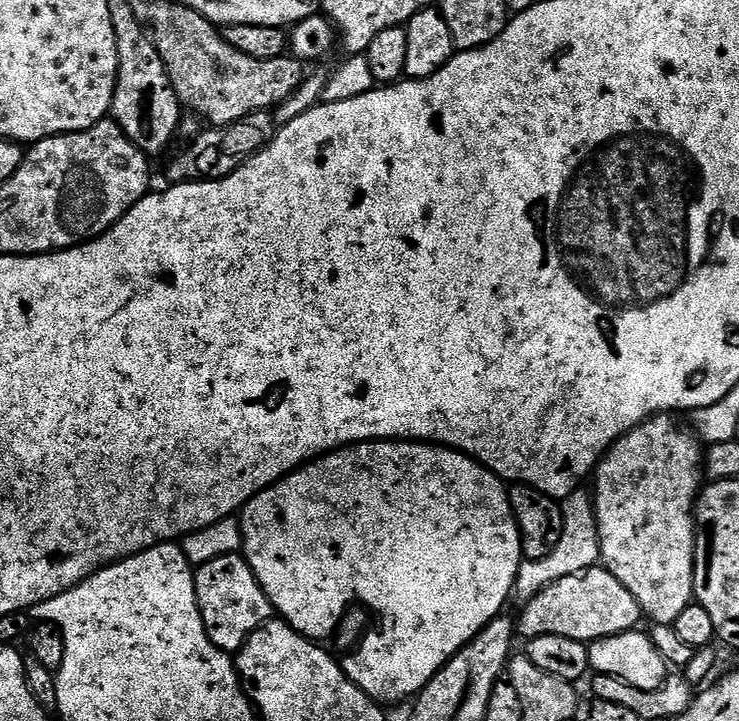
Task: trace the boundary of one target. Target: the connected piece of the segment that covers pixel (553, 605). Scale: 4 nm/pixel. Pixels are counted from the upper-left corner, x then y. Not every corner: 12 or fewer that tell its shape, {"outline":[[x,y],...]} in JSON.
{"outline":[[603,566],[570,574],[525,604],[528,638],[591,642],[642,620]]}

